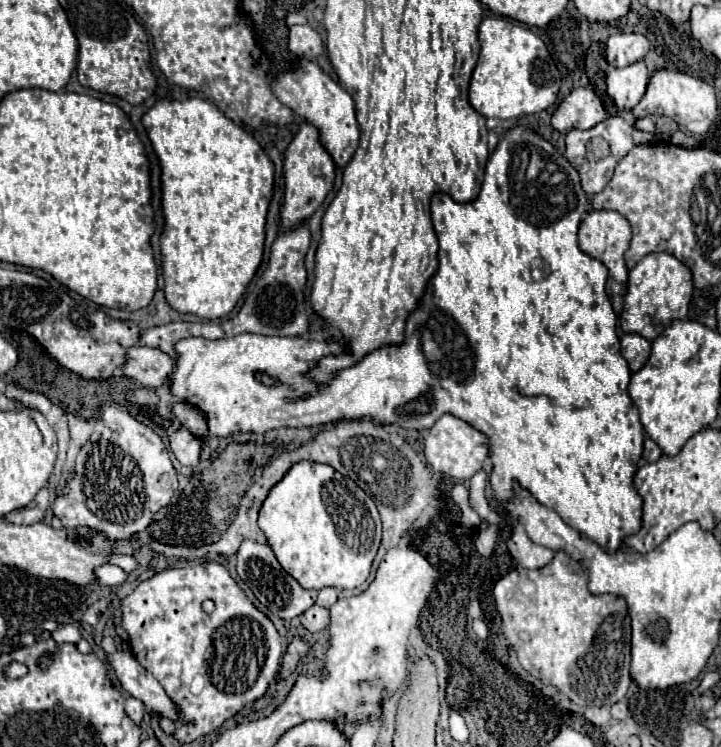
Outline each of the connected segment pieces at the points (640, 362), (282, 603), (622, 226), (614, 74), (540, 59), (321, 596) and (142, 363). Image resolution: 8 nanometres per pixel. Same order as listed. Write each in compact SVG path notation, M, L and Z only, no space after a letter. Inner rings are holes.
M628 333L620 339L620 353L622 357L628 361L628 367L632 373L640 371L644 367L644 363L650 357L650 341L646 341L640 335Z
M244 541L236 553L238 563L238 575L240 579L254 591L254 595L262 601L262 605L266 605L272 613L276 613L280 619L292 619L296 615L302 615L306 609L310 609L316 601L316 589L302 589L300 583L288 575L282 565L278 563L276 555L272 553L272 549L268 545L260 545L258 541Z
M590 211L580 223L580 231L578 231L580 249L584 253L588 253L590 257L602 261L608 267L608 283L606 283L608 295L624 295L626 293L628 267L624 263L624 253L630 247L630 239L632 239L632 231L630 231L628 221L626 221L626 217L622 217L616 211Z
M644 61L624 69L610 69L606 73L606 93L614 99L618 109L634 109L646 93L650 73Z
M486 17L478 27L478 41L480 57L472 73L468 101L480 115L514 119L544 111L556 101L560 73L538 35L506 17Z
M324 587L324 589L320 589L316 603L322 607L332 607L336 603L336 599L338 599L338 589L336 587Z
M134 345L132 349L128 349L126 359L128 361L122 373L130 379L136 379L144 387L156 389L166 385L170 373L174 371L174 359L168 353L158 351L154 347Z

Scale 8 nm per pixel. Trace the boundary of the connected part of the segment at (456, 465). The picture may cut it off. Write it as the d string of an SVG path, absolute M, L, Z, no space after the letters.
M444 415L434 423L430 433L426 435L424 455L426 455L426 461L436 471L444 475L452 475L456 481L466 481L474 473L478 473L482 469L482 463L490 457L490 441L486 435L482 435L478 429L474 429L466 421L452 415Z

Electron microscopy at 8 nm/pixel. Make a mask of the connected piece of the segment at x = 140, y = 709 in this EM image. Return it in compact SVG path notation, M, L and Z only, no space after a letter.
M128 697L128 699L126 699L126 713L130 715L132 721L140 723L140 721L142 721L142 715L144 715L144 703L142 703L140 699Z

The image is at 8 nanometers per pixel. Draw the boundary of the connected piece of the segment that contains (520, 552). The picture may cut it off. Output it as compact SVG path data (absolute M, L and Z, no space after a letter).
M512 523L512 535L506 541L508 553L512 555L512 559L516 561L516 565L524 567L524 569L540 569L544 565L548 565L554 557L554 551L550 551L548 547L536 545L524 531L524 527L520 523Z

